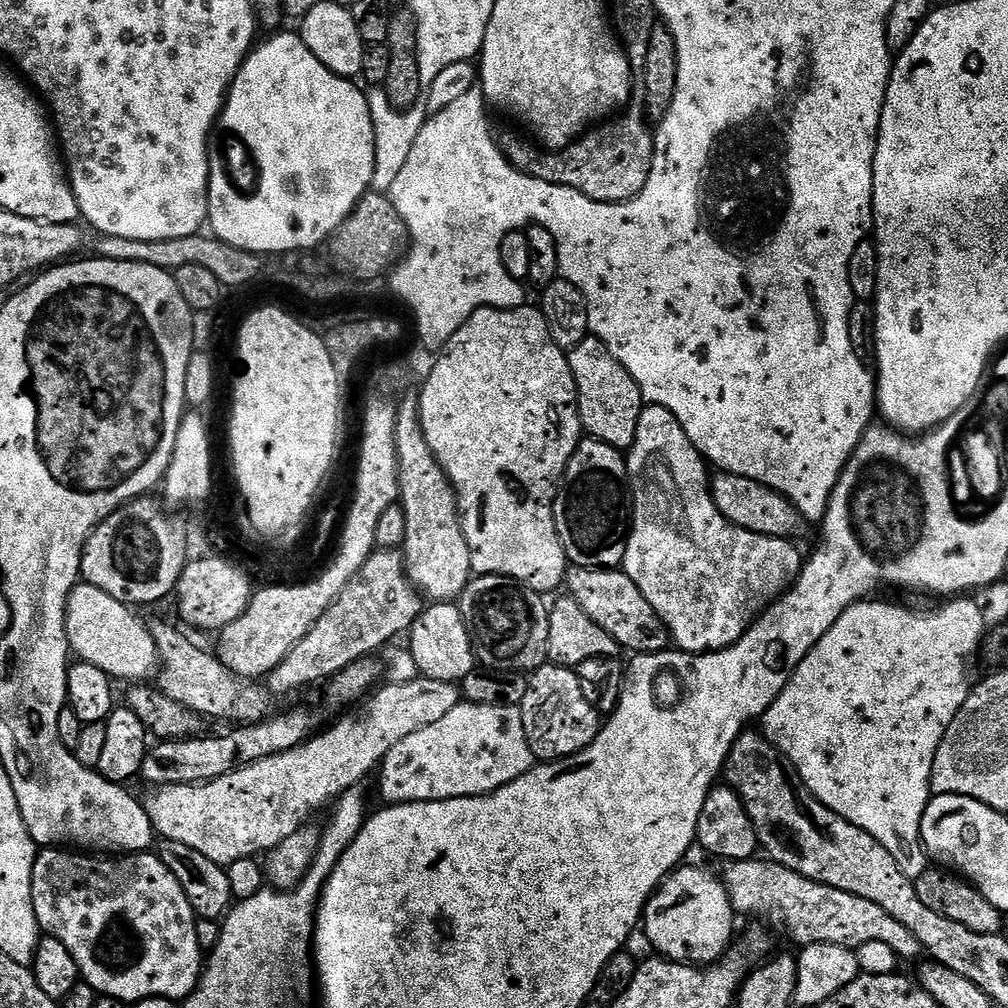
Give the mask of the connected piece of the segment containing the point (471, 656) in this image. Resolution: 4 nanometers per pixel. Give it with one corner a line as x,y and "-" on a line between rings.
452,602
429,603
407,633
406,647
413,654
415,671
438,682
463,682
466,674
470,674
478,666
466,622
459,607

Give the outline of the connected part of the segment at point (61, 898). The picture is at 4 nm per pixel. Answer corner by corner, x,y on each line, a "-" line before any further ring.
41,847
36,854
34,870
32,871
32,901
34,902
34,914
40,923
43,935
58,938
66,950
70,950
74,962
78,962
78,970
83,983
89,984
100,996
109,996
115,1000
123,1001
125,1005
135,1006
140,1000
158,999
164,997
175,1002
183,1002
191,996
196,985
200,982
202,965
205,963
205,953
200,953
200,932
196,929
198,917
196,911
190,906
178,878
166,870
166,866
160,861
159,855
148,852
135,854
120,854
115,858
109,858
104,854
85,854
80,850
65,850
63,847

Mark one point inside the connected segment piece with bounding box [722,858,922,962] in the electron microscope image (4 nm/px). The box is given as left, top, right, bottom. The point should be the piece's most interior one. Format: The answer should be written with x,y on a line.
808,912

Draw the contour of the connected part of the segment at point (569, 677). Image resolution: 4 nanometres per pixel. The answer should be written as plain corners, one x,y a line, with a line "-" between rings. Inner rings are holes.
546,663
528,676
526,698
518,706
522,714
522,726
526,730
526,742
530,742
530,750
537,761
547,762
561,760
567,756
578,754
598,735
602,727
601,713
582,694
582,682
576,677
575,671
565,668
563,664

